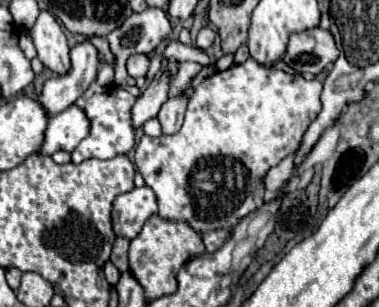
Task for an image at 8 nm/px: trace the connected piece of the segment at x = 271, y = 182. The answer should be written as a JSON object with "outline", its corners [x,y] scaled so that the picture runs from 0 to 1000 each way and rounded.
{"outline":[[[778,498],[763,505],[763,511],[752,511],[731,544],[710,550],[710,564],[699,570],[699,609],[704,609],[710,622],[736,616],[747,596],[757,596],[757,590],[778,570],[778,550],[784,550],[784,544],[778,544],[773,518],[778,518]]]}

